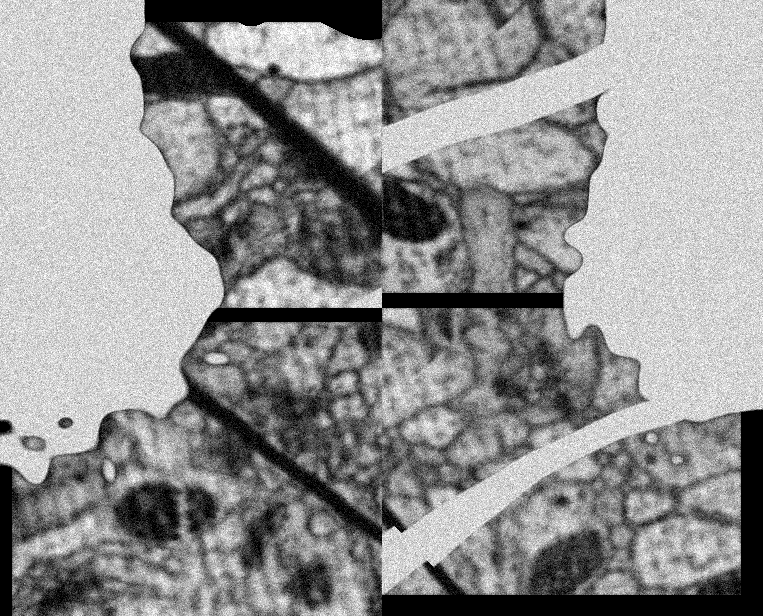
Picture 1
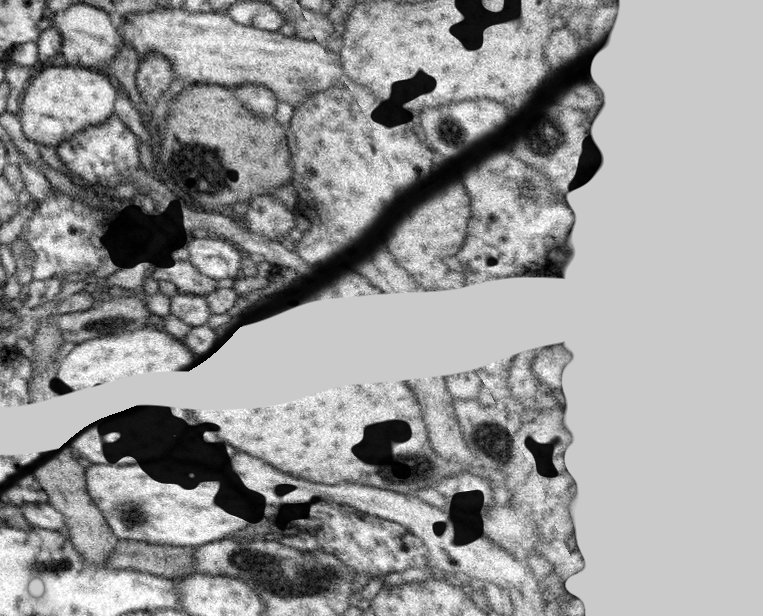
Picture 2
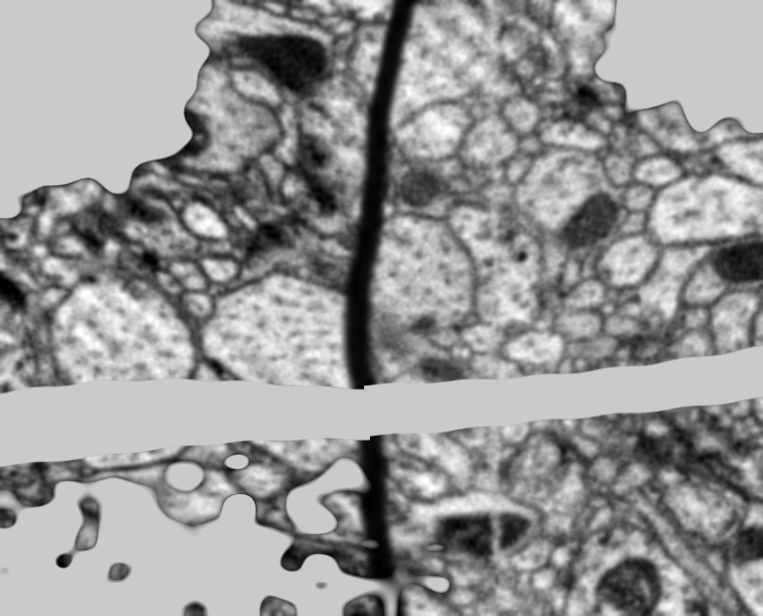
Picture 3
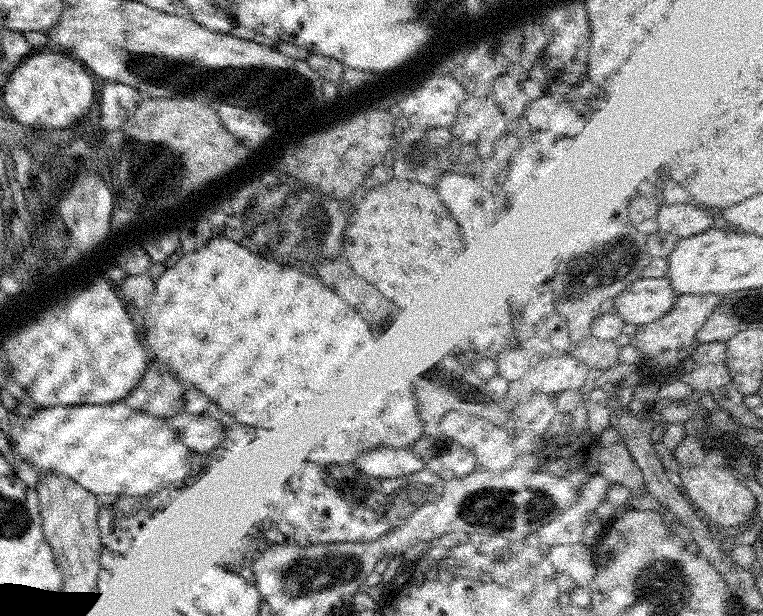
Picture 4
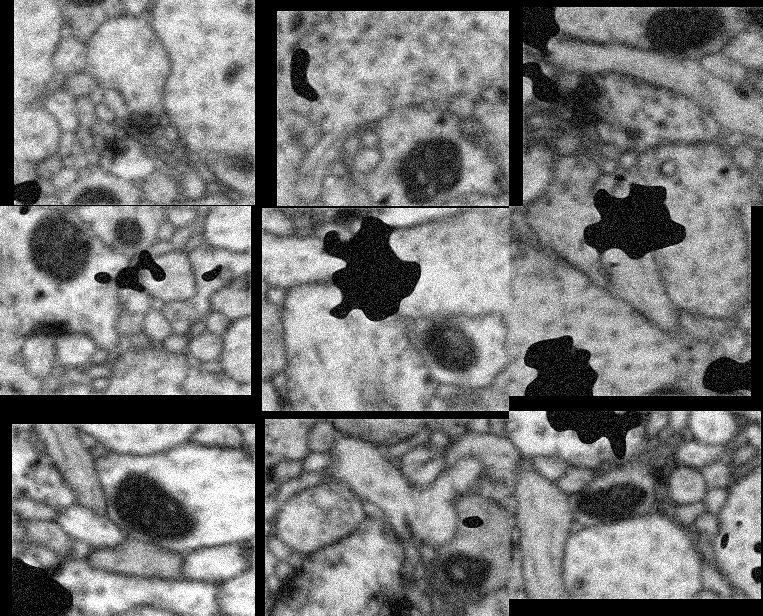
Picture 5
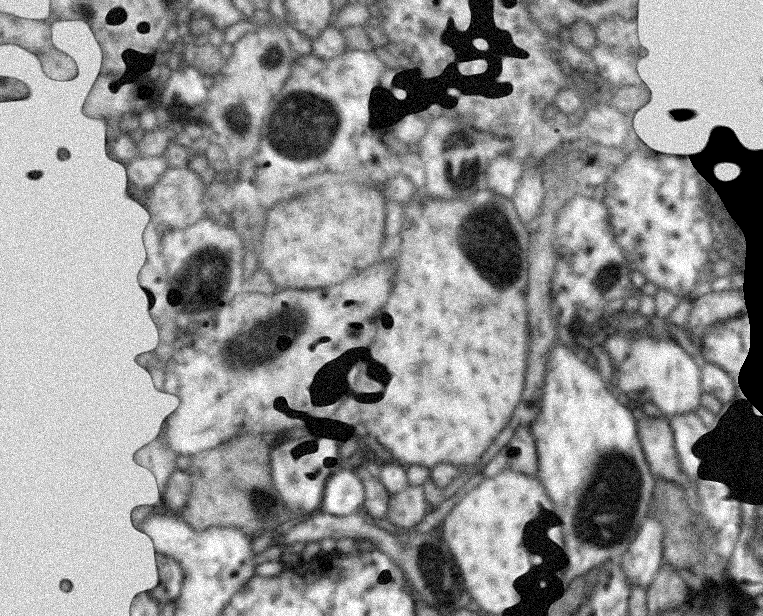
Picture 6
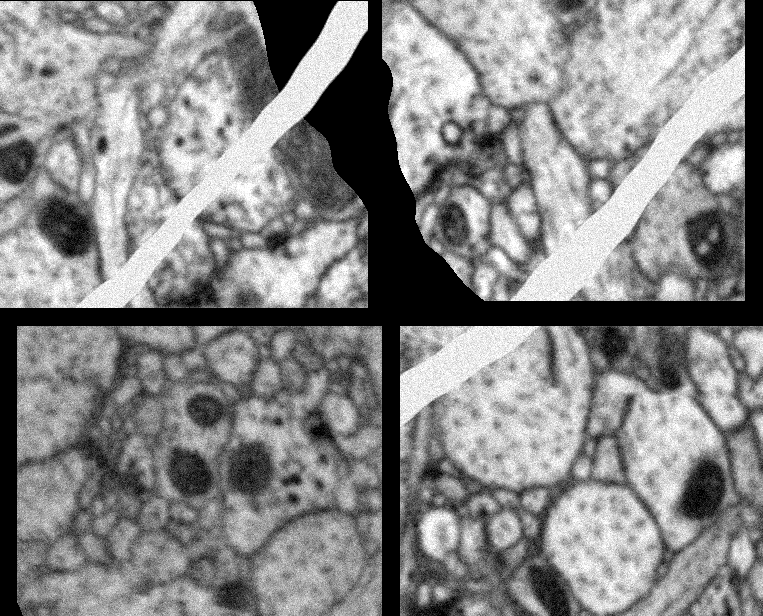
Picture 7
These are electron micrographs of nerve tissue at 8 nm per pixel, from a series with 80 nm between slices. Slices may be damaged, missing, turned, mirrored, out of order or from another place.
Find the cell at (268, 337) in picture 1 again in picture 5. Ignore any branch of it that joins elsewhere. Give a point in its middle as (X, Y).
(170, 277)

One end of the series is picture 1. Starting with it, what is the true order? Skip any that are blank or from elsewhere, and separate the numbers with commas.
1, 4, 3, 2, 7, 5, 6

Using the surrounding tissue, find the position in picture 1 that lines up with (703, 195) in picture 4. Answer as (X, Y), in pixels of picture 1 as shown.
(673, 477)

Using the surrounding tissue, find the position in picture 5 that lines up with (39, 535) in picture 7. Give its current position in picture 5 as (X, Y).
(94, 42)

